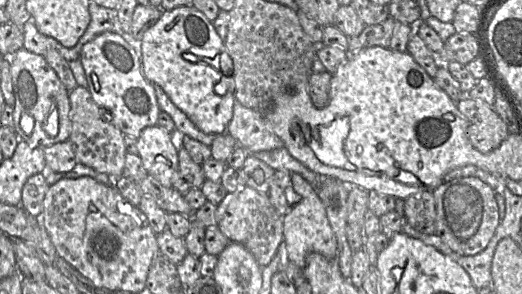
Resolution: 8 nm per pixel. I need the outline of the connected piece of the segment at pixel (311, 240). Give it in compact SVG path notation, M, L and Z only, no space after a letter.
M291 173L292 187L300 197L292 210L283 217L283 235L287 247L288 261L305 268L309 253L319 253L327 259L337 255L337 241L326 216L325 208L313 187L298 173Z

